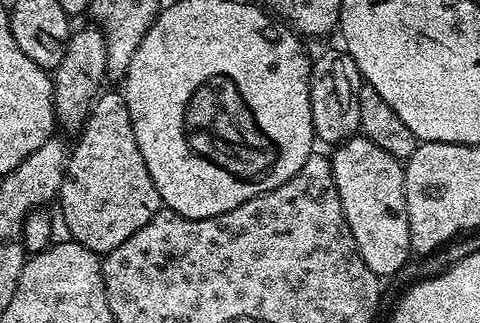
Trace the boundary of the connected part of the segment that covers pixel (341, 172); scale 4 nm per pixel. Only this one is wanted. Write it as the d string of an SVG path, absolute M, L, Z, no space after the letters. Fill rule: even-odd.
M354 136L345 139L331 154L333 163L333 175L339 192L339 200L343 204L343 212L351 232L355 236L355 244L371 272L378 276L393 274L405 266L405 261L411 258L409 244L409 217L407 216L407 204L405 203L405 167L383 148L372 143L364 136Z

